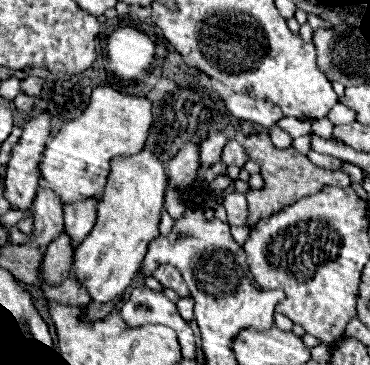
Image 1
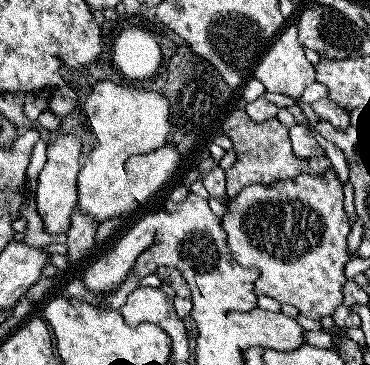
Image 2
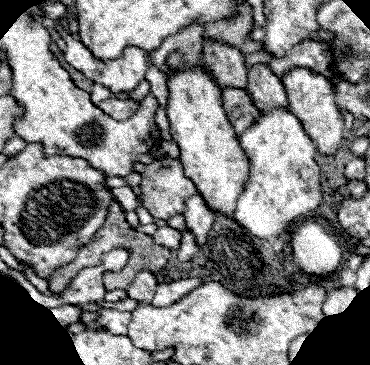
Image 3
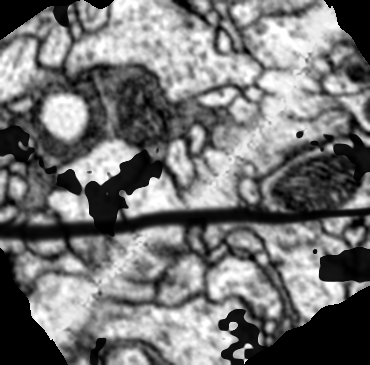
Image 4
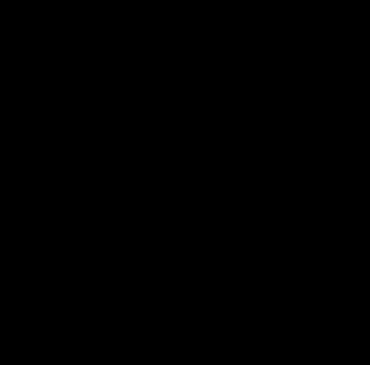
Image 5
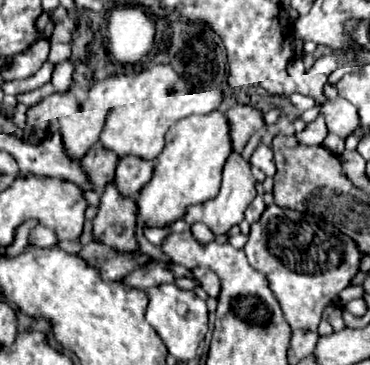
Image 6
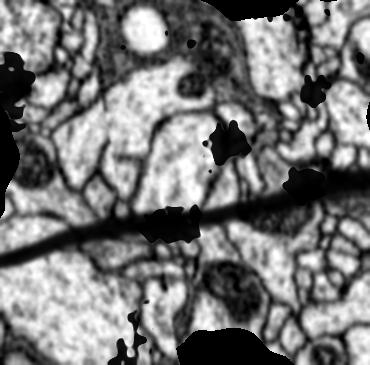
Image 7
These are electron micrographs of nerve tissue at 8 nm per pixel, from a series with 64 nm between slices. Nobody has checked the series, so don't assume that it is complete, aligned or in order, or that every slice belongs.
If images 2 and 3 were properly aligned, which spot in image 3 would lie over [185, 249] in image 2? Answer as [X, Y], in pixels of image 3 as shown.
[107, 131]

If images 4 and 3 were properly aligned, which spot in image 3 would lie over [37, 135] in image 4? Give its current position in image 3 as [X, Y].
[341, 236]

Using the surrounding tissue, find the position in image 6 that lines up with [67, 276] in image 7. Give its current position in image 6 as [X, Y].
[81, 279]

